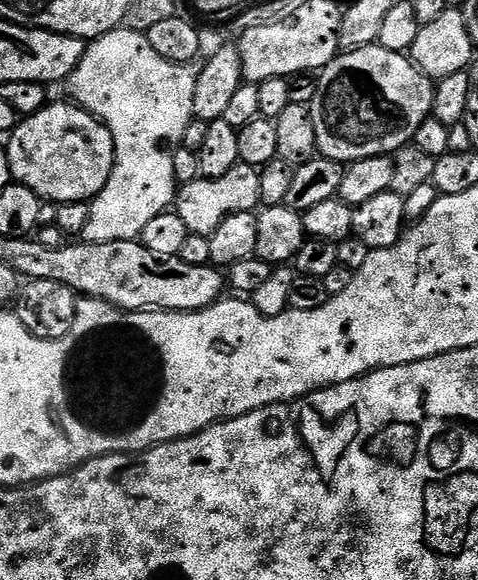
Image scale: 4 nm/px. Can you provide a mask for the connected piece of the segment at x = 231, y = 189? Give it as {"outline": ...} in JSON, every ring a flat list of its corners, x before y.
{"outline":[[241,163,230,167,230,171,226,171,226,175,218,179,200,176,194,183,180,185,174,202,174,211,182,219,182,223,186,223,189,233,209,238,214,231,218,231,222,219,235,213,259,210,261,195,260,169,254,165]]}

